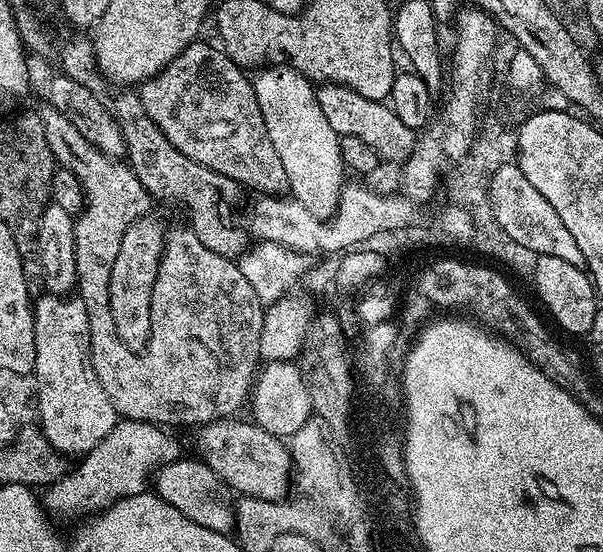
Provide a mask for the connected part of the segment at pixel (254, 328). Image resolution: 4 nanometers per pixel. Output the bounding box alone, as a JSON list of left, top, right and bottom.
[41,106,265,426]

